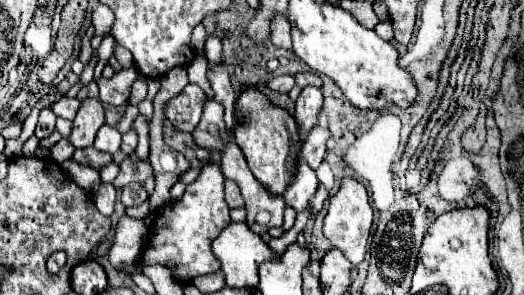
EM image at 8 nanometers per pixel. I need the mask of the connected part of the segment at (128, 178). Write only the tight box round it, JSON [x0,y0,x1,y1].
[113,158,153,188]

